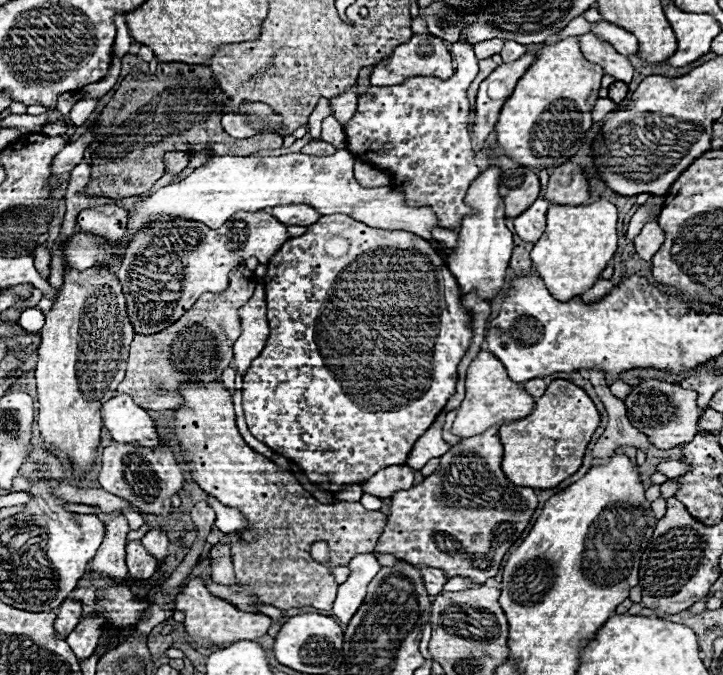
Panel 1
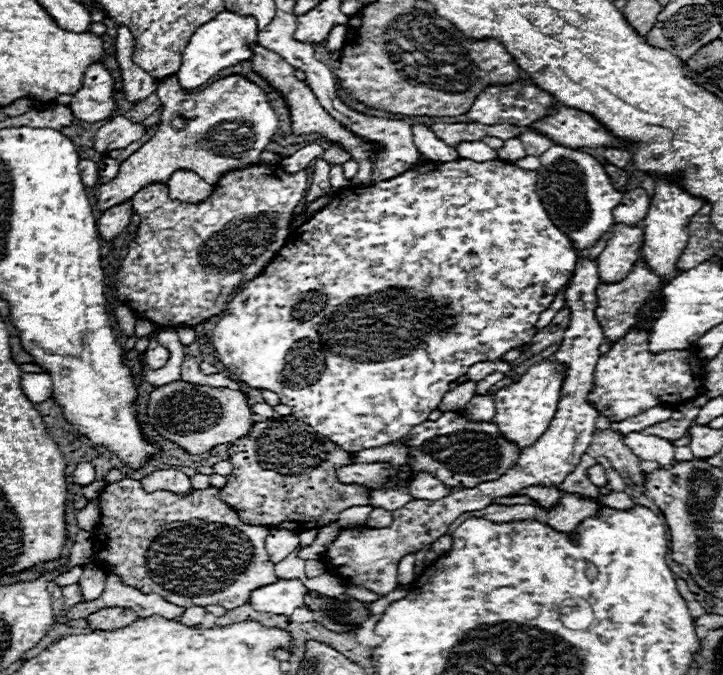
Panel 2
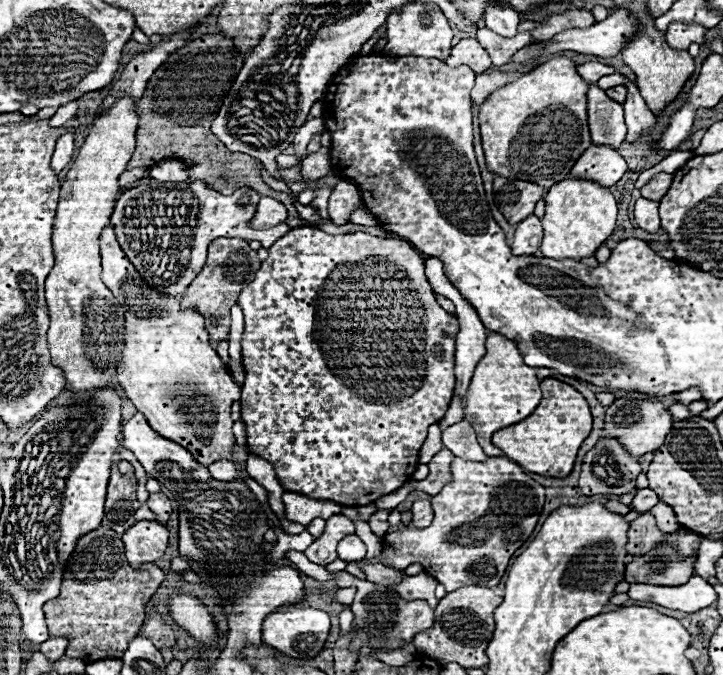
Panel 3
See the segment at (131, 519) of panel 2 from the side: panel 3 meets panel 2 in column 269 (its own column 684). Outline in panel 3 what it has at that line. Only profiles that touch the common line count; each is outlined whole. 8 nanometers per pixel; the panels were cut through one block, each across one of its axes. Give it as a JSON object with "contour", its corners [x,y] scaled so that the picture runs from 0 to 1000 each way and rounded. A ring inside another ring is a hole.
{"contour":[[[913,806],[891,824],[877,824],[877,830],[866,839],[866,862],[905,868],[949,865],[949,859],[960,853],[963,827],[963,821],[943,824],[935,812]]]}

